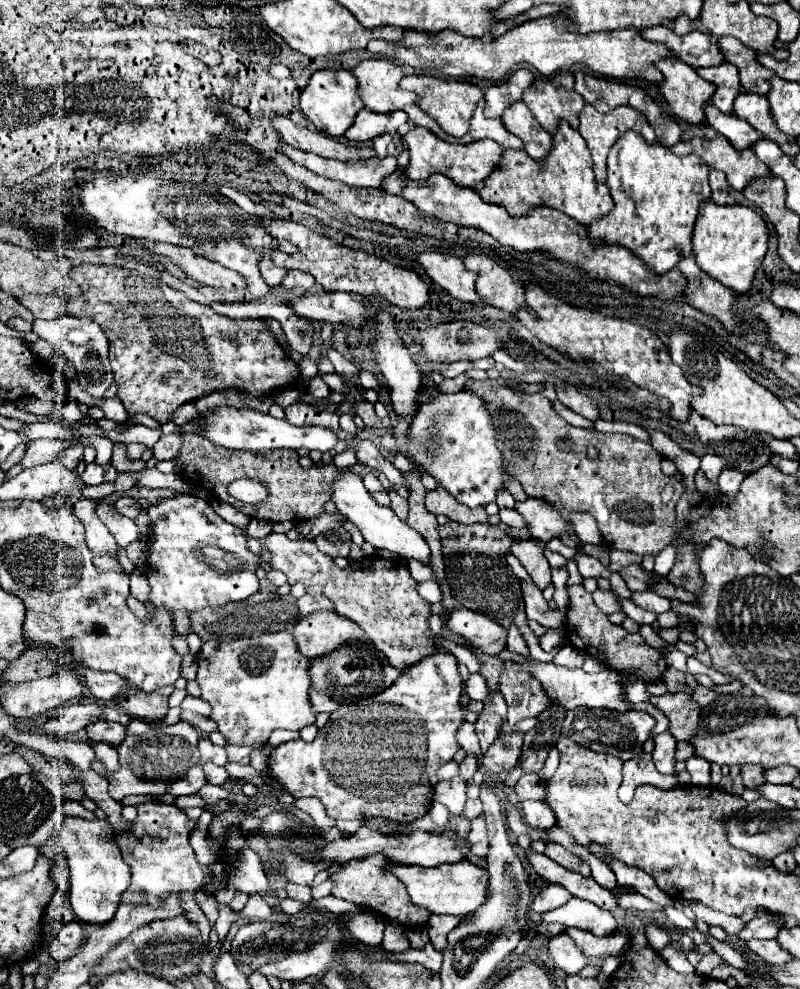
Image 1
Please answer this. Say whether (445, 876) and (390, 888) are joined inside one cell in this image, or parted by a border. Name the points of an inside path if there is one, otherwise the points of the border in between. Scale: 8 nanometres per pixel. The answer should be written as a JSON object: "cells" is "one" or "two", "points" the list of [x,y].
{"cells":"two","points":[[390,865],[386,867],[386,871],[396,876],[397,880],[403,884],[411,902],[419,908],[428,910],[432,915]]}

